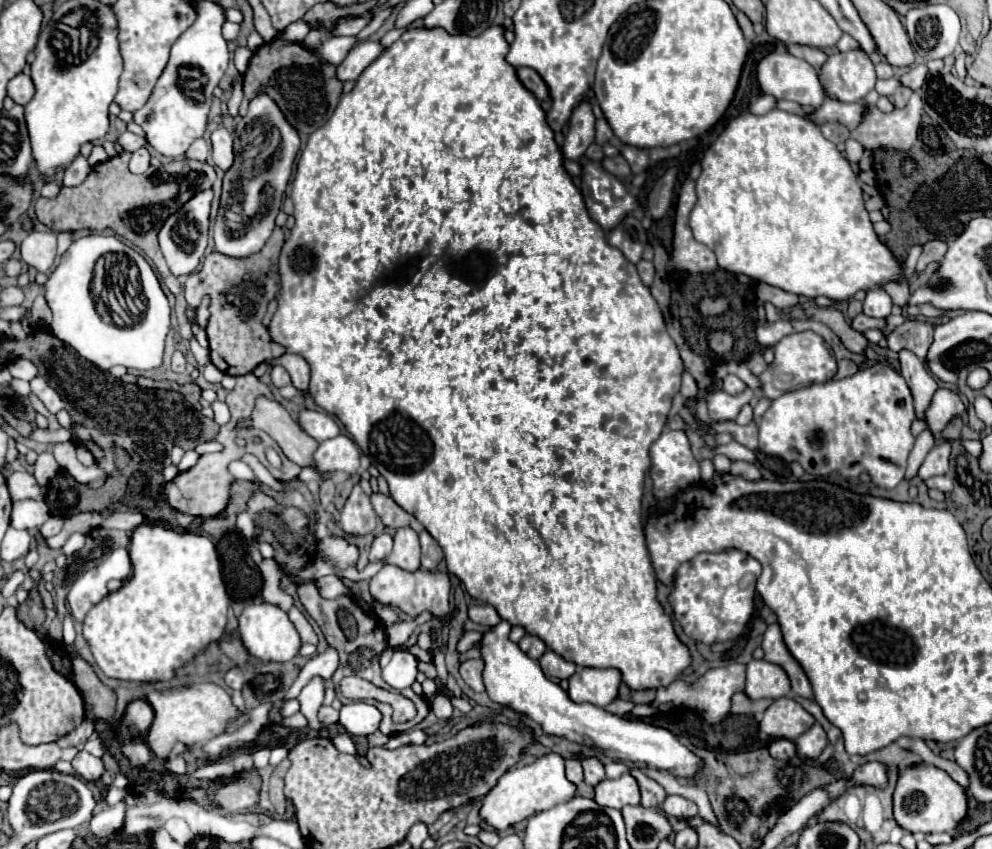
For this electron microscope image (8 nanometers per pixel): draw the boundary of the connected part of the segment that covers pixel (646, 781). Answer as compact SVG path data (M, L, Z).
M631 768L631 774L637 778L639 788L641 788L641 806L643 808L657 808L657 806L661 806L663 800L667 798L665 790L655 780L645 776L639 768Z

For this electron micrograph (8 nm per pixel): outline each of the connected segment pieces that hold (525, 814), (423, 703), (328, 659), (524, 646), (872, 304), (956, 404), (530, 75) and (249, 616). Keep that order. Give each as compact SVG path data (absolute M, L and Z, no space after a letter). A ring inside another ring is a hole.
M549 752L545 756L539 756L533 764L505 772L495 784L495 788L483 798L481 818L485 824L493 826L495 830L505 830L521 820L527 820L537 812L549 810L559 802L571 800L575 792L577 786L571 784L565 776L565 758L555 752Z
M403 690L403 696L411 698L411 700L415 702L415 706L417 706L417 716L411 720L411 728L413 728L413 726L417 726L419 722L423 722L423 720L427 718L427 714L429 714L431 706L429 706L427 698L423 698L423 696L417 696L413 690Z
M327 648L323 654L313 656L313 658L301 668L299 678L297 678L295 684L287 690L285 700L297 698L297 696L299 696L299 690L301 690L313 676L321 676L321 678L325 678L325 680L331 680L331 676L333 676L333 672L337 670L337 666L339 666L339 658L337 658L335 648Z
M527 634L527 636L521 638L519 648L521 648L529 658L533 658L533 660L539 660L539 658L545 654L545 650L547 650L545 642L543 642L541 638L537 638L537 636L531 636L531 634Z
M873 288L867 292L863 300L863 312L875 318L887 318L891 314L891 296L883 288Z
M939 388L931 400L931 406L927 410L927 420L915 420L911 426L911 434L919 436L923 432L923 428L929 428L933 434L939 434L945 424L959 414L959 410L963 408L963 402L959 400L957 392L951 392L947 388Z
M517 68L517 76L519 76L519 80L523 82L523 86L525 86L527 90L531 90L539 100L551 102L547 84L543 82L543 78L541 78L533 68Z
M251 604L239 616L239 632L245 648L263 662L289 662L299 654L301 638L287 612L273 604Z

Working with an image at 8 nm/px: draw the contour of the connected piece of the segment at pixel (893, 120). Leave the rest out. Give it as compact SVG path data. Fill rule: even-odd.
M917 92L911 94L905 108L895 108L893 112L881 112L875 106L869 106L869 114L851 132L851 138L867 150L893 148L907 152L917 142L921 114L923 104Z

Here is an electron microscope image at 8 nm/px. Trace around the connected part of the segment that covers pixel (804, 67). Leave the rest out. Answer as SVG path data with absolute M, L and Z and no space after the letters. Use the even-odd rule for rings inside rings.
M771 52L769 56L765 56L757 66L757 80L765 94L771 94L779 100L793 100L809 110L819 108L827 100L827 92L823 92L823 84L819 82L817 70L809 62L795 58L789 52Z

